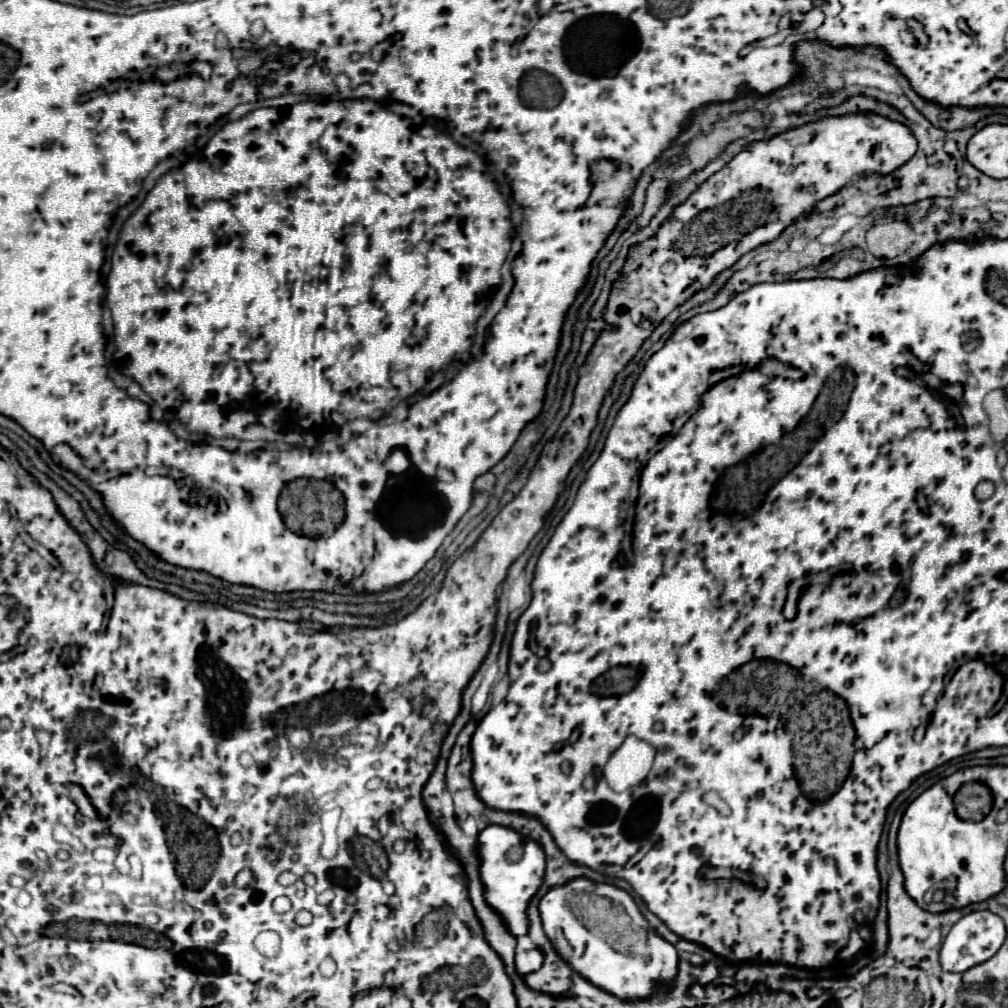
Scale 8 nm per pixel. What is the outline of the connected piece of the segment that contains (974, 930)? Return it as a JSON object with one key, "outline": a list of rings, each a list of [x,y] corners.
{"outline":[[[974,911],[966,917],[962,917],[946,935],[942,949],[940,949],[940,965],[944,971],[962,973],[966,969],[990,959],[1002,947],[1004,939],[1006,939],[1006,929],[998,915],[994,915],[990,911]]]}

